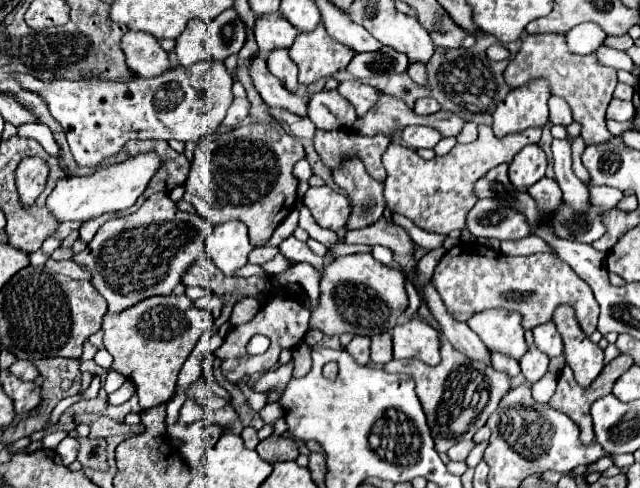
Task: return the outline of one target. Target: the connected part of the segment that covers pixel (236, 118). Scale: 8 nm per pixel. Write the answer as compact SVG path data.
M234 98L230 108L228 108L226 118L222 120L222 126L234 128L240 120L244 120L248 116L248 110L250 110L250 102L246 98Z

